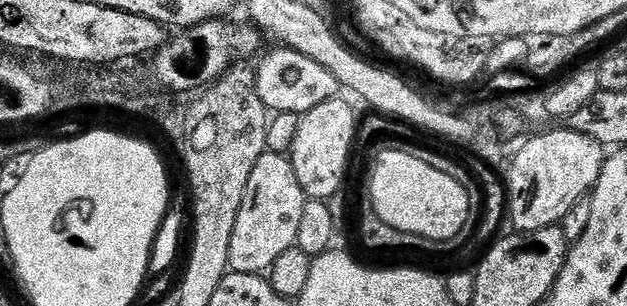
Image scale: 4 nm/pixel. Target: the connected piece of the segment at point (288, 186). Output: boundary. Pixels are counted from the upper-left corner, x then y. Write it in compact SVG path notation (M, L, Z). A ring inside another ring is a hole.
M266 152L259 156L259 164L255 164L251 180L247 180L247 193L243 195L239 217L235 220L235 233L231 236L229 249L230 271L259 275L269 271L287 248L297 244L306 201L303 188L299 188L299 180L295 177L295 168L286 155Z

